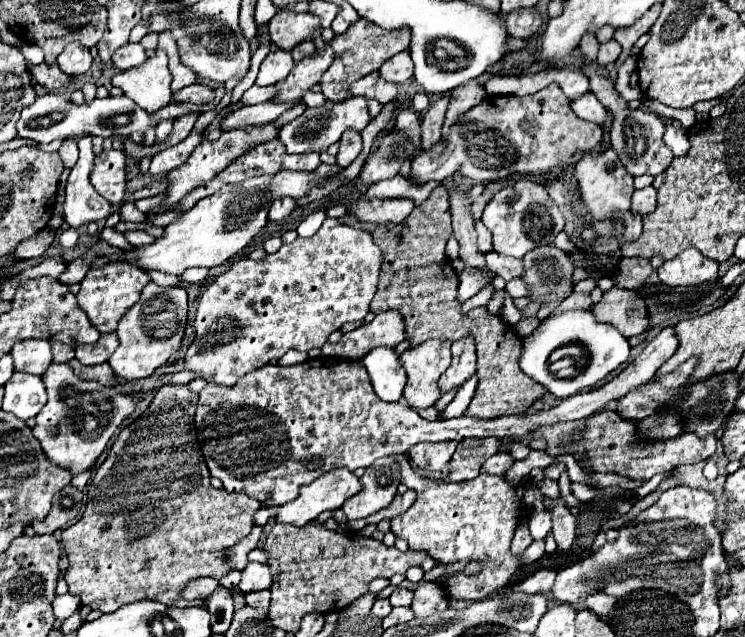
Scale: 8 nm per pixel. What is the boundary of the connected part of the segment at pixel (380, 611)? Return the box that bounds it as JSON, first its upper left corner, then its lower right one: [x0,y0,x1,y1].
[372,599,392,619]

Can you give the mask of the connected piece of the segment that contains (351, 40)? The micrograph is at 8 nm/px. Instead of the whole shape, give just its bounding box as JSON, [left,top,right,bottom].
[320,19,410,101]

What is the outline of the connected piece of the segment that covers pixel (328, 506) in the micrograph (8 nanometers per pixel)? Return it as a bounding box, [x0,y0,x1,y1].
[276,467,362,527]

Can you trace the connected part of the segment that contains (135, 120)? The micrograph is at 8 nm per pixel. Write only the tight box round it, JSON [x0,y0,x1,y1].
[16,93,156,143]

